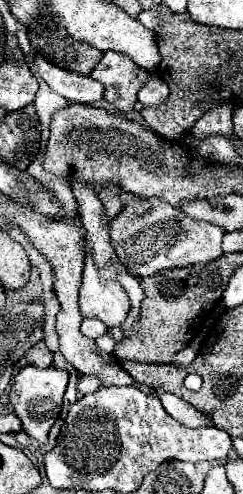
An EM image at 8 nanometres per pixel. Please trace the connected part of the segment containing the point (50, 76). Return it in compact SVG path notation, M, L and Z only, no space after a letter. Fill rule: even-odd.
M43 63L39 67L39 75L53 91L57 91L59 95L63 95L65 99L69 99L73 103L91 105L91 103L103 99L103 85L99 81L91 79L89 75L71 73L67 69L55 67L51 63Z

